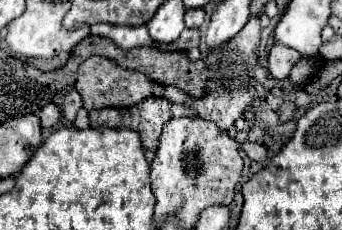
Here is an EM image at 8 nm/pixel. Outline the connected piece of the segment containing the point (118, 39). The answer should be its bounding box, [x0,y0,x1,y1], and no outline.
[91,24,153,50]

